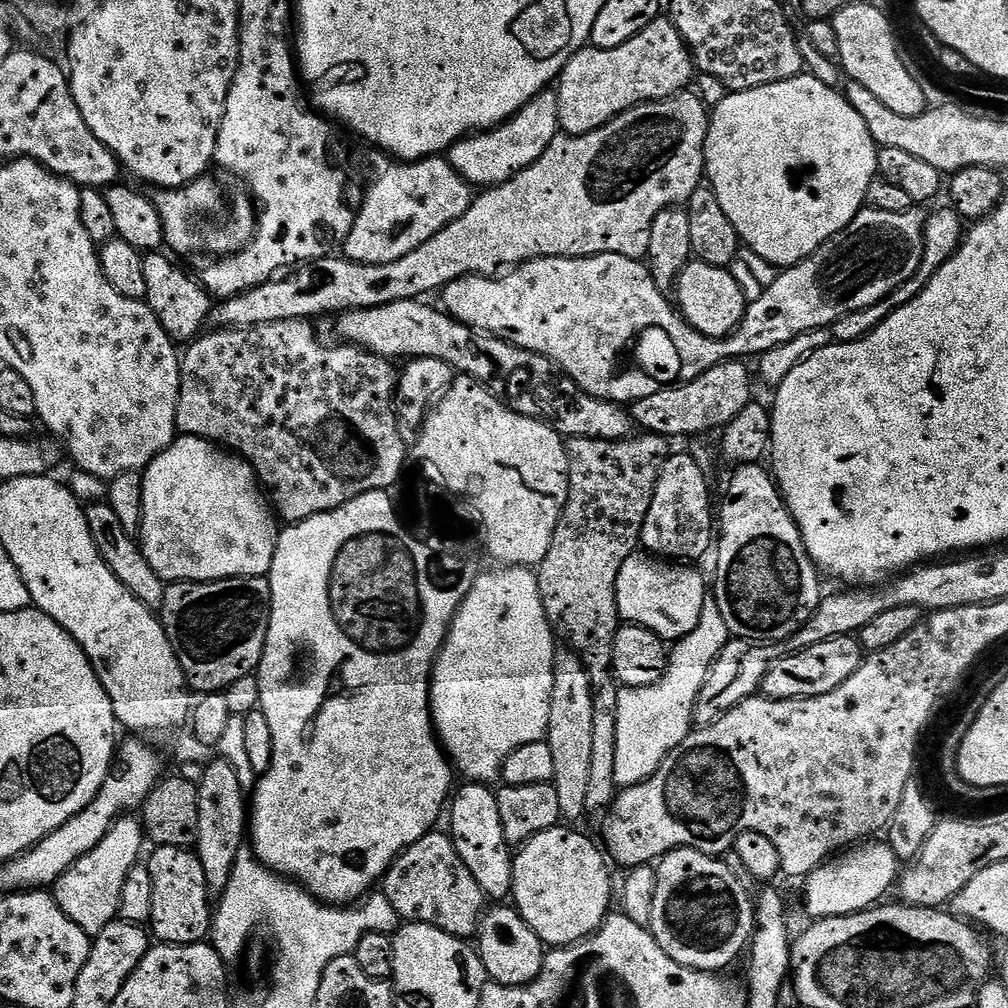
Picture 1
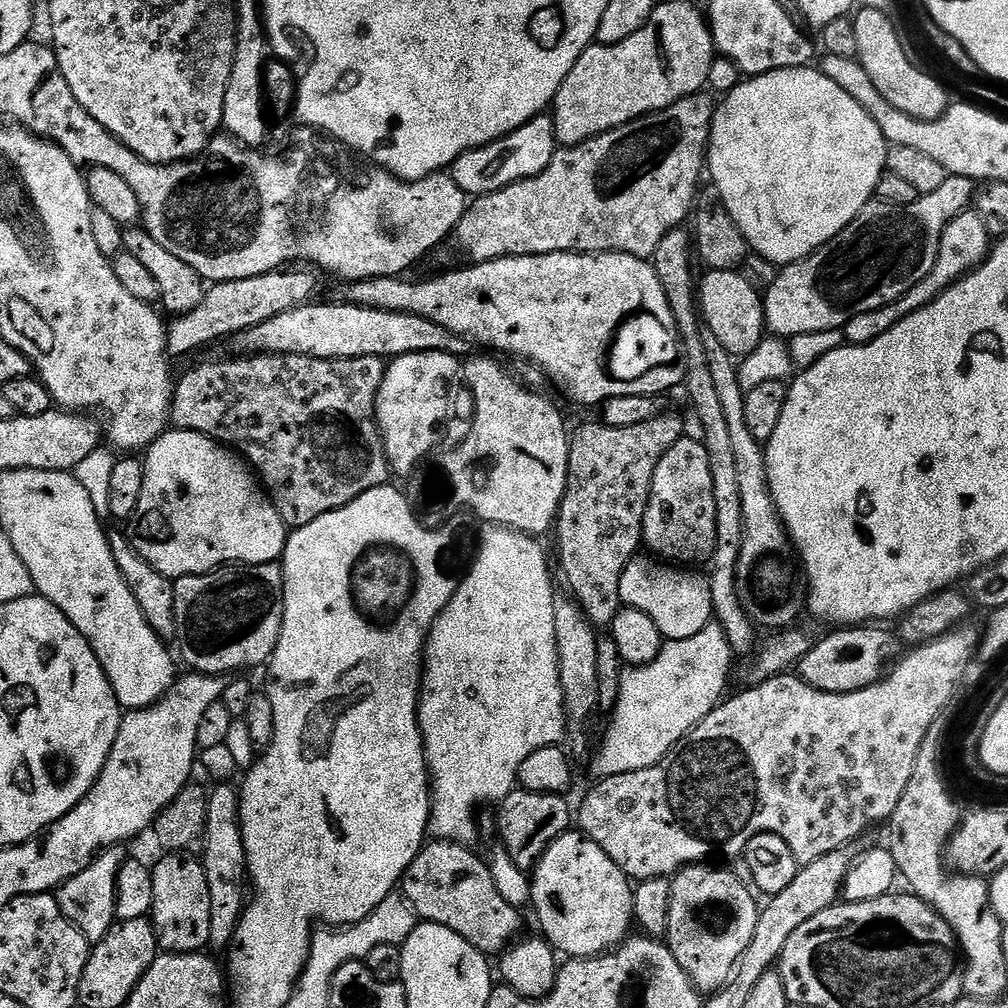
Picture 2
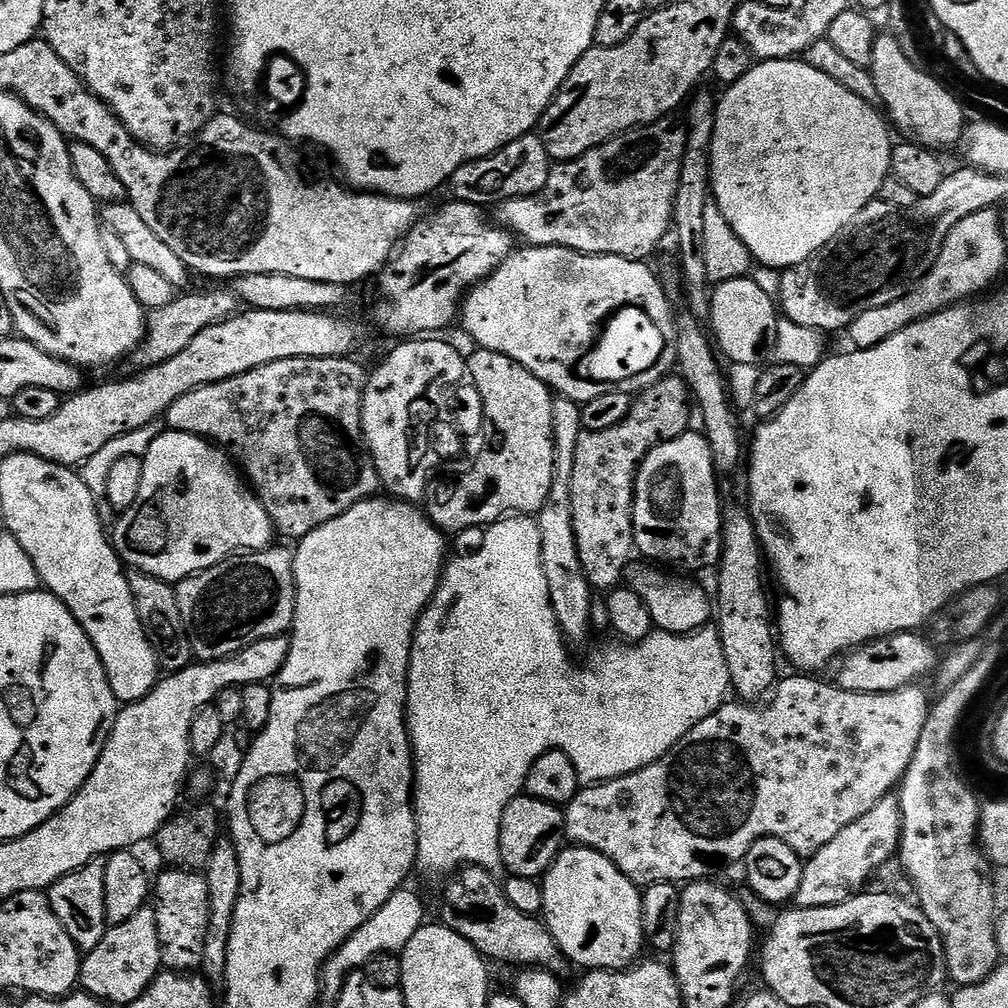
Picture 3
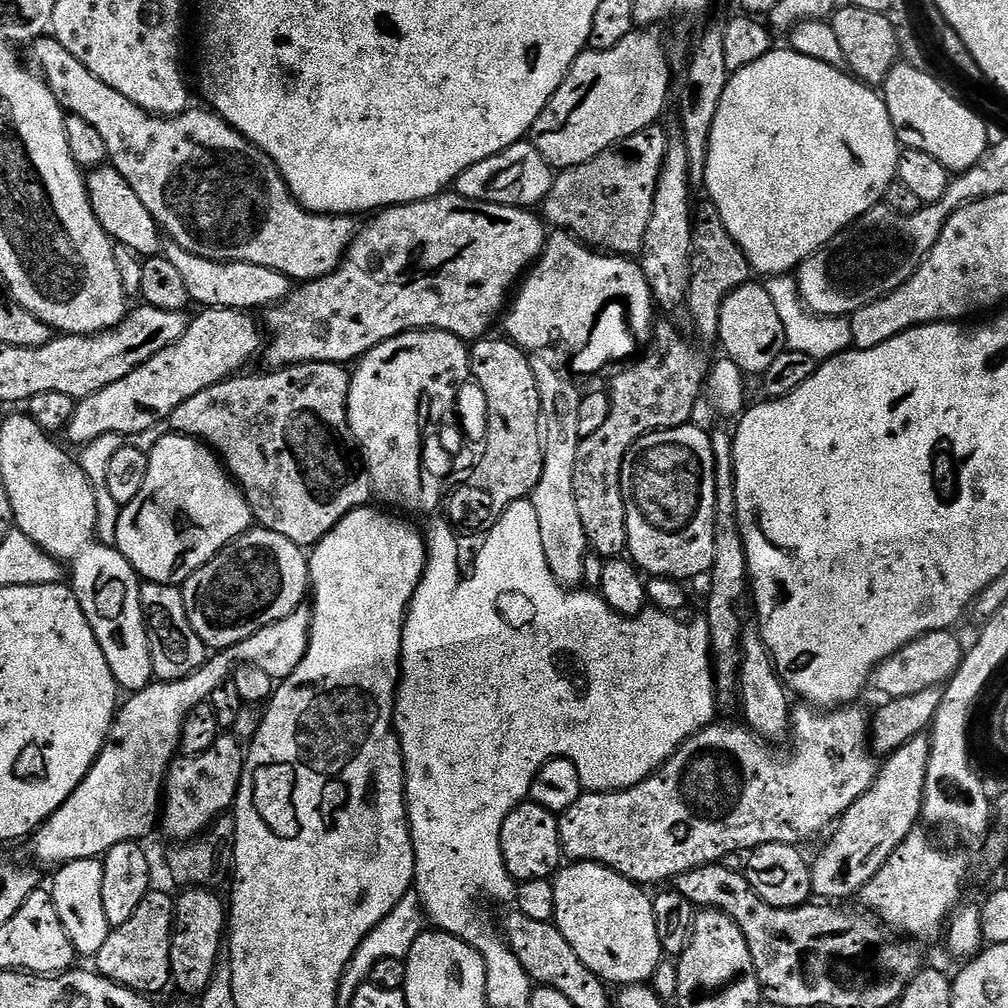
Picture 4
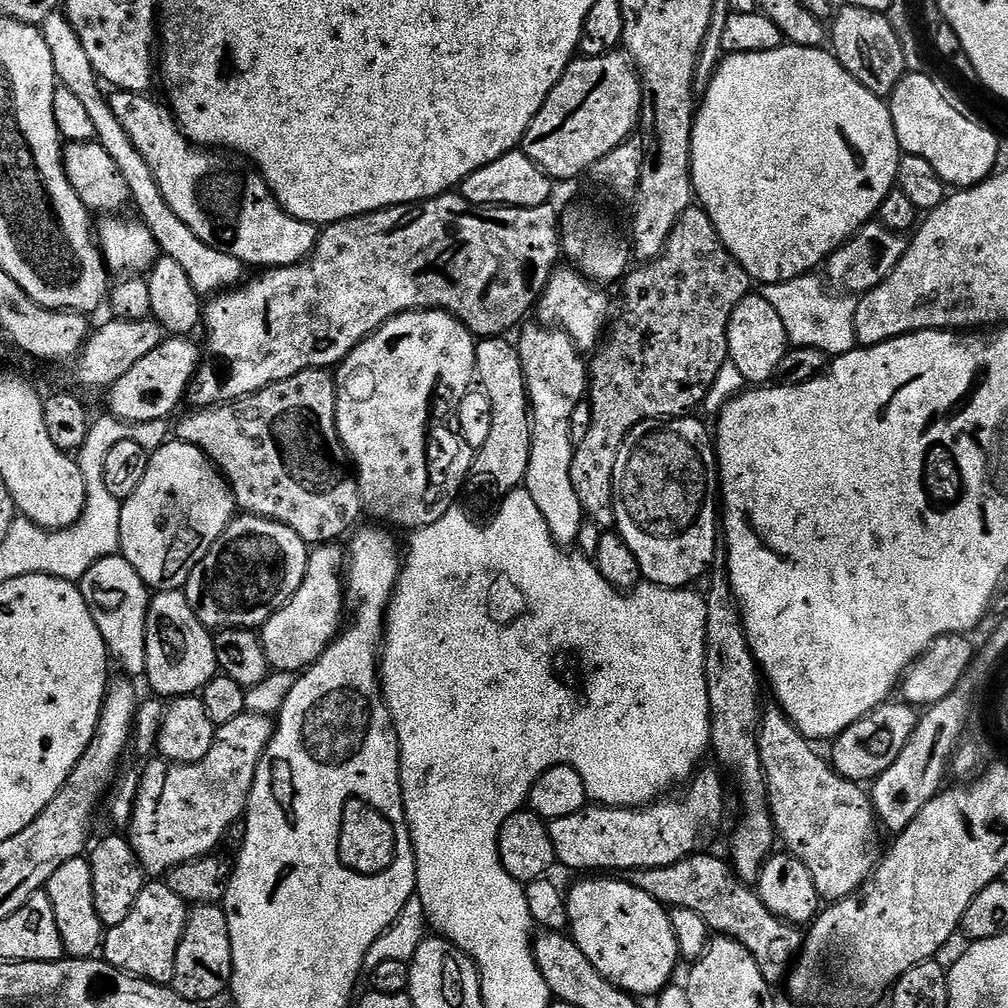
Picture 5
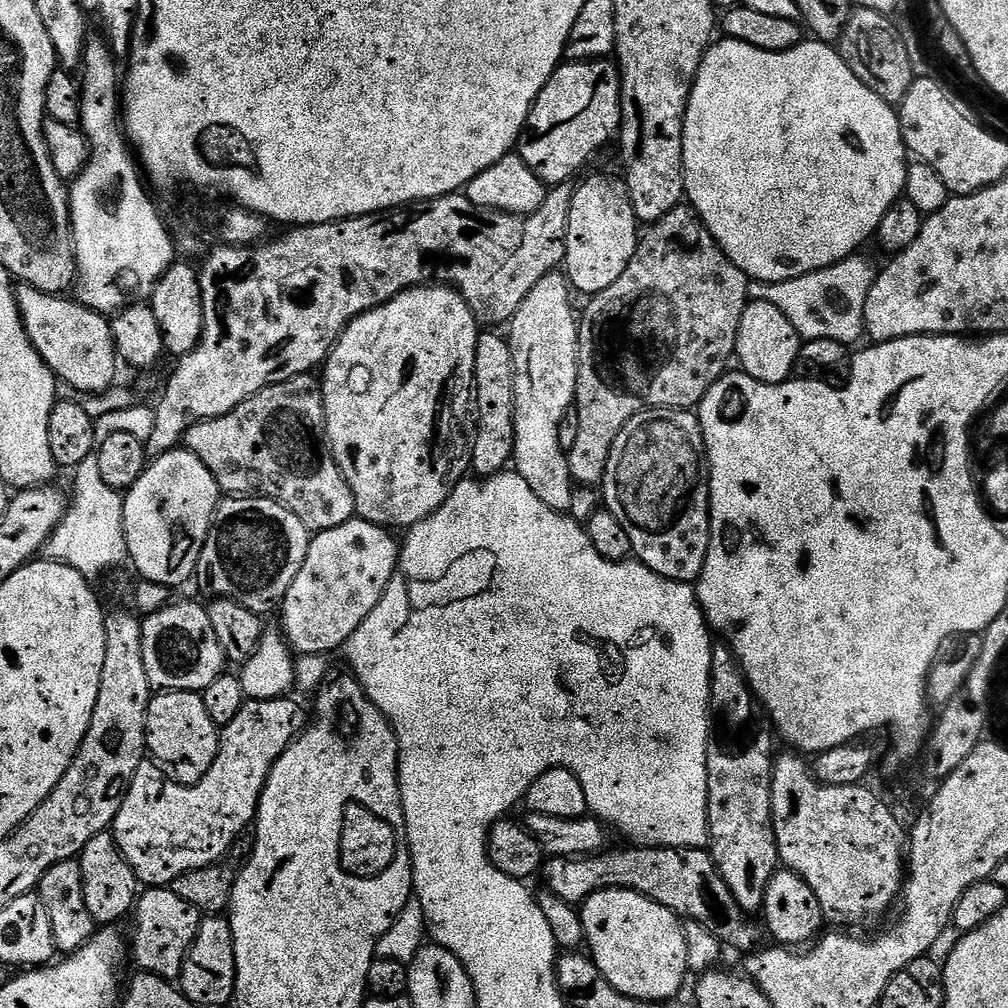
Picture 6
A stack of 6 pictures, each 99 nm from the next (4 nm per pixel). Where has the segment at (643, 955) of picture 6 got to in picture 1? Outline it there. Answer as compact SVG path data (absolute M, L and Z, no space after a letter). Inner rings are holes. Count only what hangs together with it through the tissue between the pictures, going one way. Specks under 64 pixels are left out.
M557 826L530 838L525 844L520 845L512 861L511 899L514 901L514 907L521 918L528 923L530 930L538 934L540 941L552 948L576 944L597 932L610 915L608 907L611 904L613 907L614 904L612 876L608 873L610 864L601 845L597 841L596 845L590 837L583 836L572 828L575 827Z

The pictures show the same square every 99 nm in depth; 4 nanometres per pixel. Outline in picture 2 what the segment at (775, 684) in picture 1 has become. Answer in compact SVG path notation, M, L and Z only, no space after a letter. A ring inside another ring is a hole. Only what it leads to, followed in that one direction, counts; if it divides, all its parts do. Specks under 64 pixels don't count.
M844 626L832 630L829 636L824 636L813 643L811 650L800 659L798 676L810 687L823 692L857 692L866 686L875 684L885 675L886 669L901 655L902 645L891 631L884 626Z

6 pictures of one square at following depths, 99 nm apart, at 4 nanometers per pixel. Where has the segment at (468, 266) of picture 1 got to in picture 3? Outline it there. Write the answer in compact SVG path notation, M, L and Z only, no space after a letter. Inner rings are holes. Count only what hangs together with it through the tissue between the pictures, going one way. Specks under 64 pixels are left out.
M665 118L653 124L632 128L621 136L591 148L577 160L557 163L549 171L543 190L535 196L519 196L499 205L499 223L513 237L524 239L525 245L534 248L569 248L591 256L621 256L627 260L647 261L648 255L659 246L673 227L678 180L686 154L688 125L683 119ZM228 290L228 292L192 292L189 296L177 295L176 300L170 302L170 306L154 308L147 313L144 338L132 352L131 363L136 363L137 369L140 370L158 366L162 362L174 358L174 354L182 354L182 350L186 350L186 346L190 346L190 342L194 342L194 338L198 338L198 334L202 334L202 330L230 319L237 315L237 312L238 301L235 291L232 290Z

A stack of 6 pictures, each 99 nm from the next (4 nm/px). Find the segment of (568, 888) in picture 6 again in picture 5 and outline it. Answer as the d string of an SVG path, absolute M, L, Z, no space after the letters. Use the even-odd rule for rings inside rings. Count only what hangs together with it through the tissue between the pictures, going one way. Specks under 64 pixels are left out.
M693 854L670 866L637 868L630 882L638 890L650 894L669 909L695 910L706 918L713 933L738 941L758 962L762 978L770 985L779 985L787 977L804 943L805 933L797 925L778 918L762 902L759 891L736 875L727 859L711 854Z

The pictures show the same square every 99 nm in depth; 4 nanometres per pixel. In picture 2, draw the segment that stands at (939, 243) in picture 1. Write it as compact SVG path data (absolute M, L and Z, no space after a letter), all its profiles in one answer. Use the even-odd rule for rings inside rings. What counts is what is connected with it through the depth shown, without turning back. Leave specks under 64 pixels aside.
M975 211L963 212L961 216L954 218L946 226L938 246L938 258L934 258L934 266L930 266L926 278L922 278L922 282L918 282L910 290L906 290L906 294L902 294L902 298L898 298L873 312L858 314L854 318L850 318L850 322L845 324L842 329L845 341L848 344L869 344L874 342L874 338L882 338L882 334L886 334L886 330L898 326L898 322L902 322L902 318L914 314L919 308L941 296L951 284L967 276L973 268L980 265L989 251L989 234L980 224Z

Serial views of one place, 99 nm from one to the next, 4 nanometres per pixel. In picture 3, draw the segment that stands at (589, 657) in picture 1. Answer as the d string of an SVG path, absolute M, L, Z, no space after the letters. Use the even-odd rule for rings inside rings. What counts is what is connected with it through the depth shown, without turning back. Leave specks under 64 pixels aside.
M668 374L633 399L632 408L626 418L618 422L618 426L610 426L610 430L601 432L581 431L578 446L574 450L574 470L570 478L570 510L574 516L578 558L584 567L584 576L593 589L612 590L625 579L626 569L633 563L632 556L636 547L632 525L636 471L651 448L661 442L670 442L689 431L691 424L688 423L691 420L694 420L694 408L690 403L688 386L679 375Z

